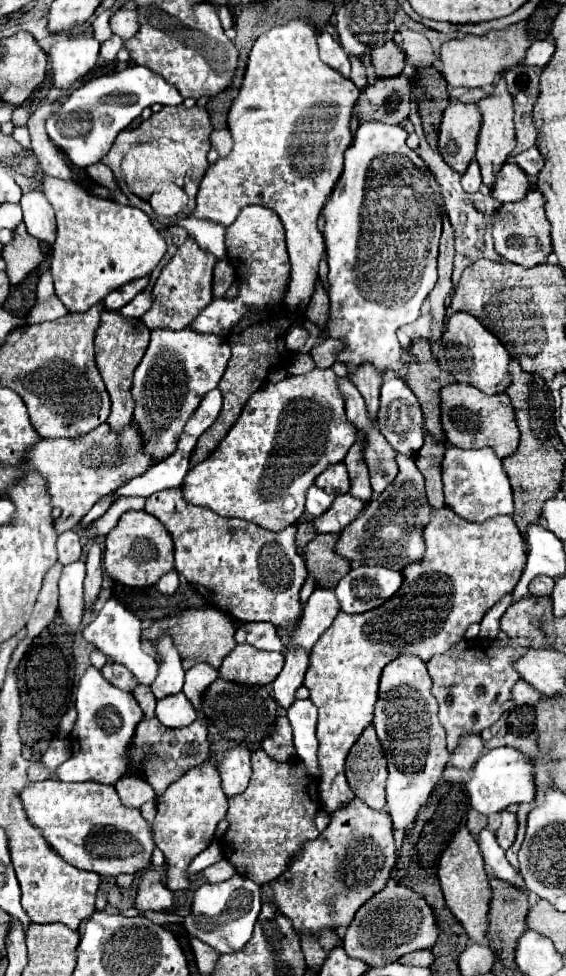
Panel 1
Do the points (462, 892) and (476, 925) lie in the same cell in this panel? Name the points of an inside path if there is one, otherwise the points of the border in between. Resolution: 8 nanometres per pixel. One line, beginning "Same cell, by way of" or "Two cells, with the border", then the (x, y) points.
Same cell, by way of (474, 909)

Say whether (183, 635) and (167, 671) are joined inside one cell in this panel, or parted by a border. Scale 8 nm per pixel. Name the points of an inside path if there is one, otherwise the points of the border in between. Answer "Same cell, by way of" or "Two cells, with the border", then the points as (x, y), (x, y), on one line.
Two cells, with the border (151, 641), (156, 638), (157, 633), (161, 629), (169, 630), (172, 633), (174, 644), (178, 652), (180, 652), (183, 662), (182, 666), (185, 669)

